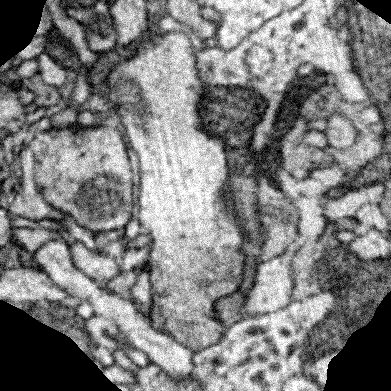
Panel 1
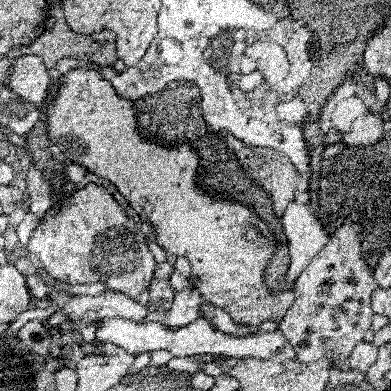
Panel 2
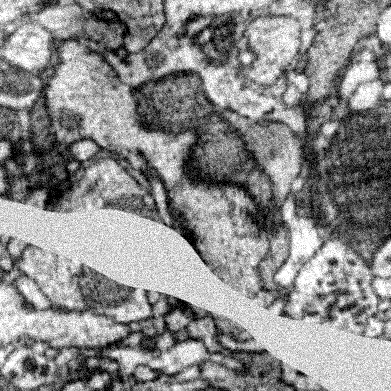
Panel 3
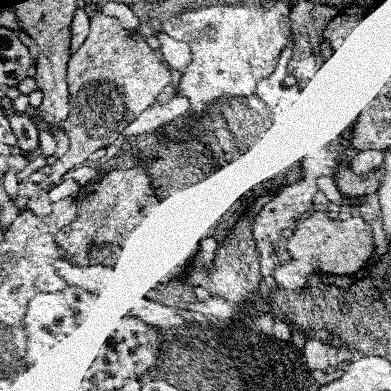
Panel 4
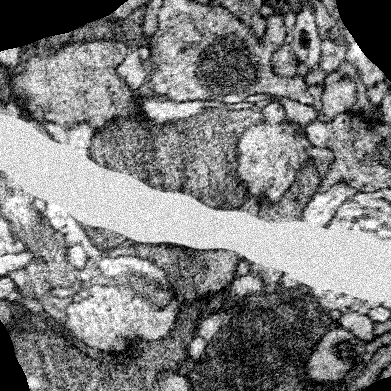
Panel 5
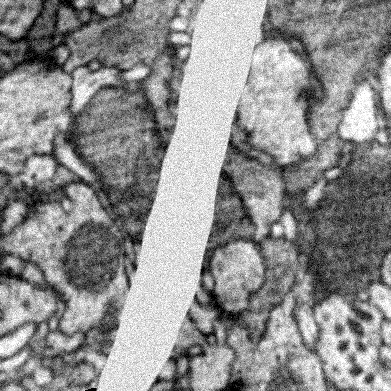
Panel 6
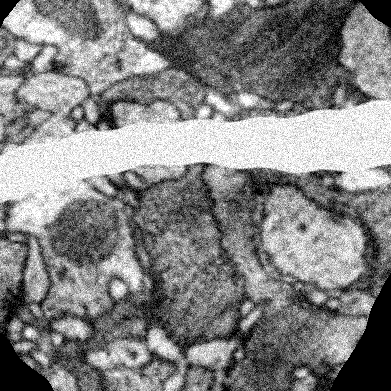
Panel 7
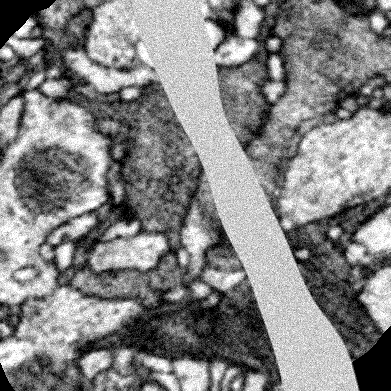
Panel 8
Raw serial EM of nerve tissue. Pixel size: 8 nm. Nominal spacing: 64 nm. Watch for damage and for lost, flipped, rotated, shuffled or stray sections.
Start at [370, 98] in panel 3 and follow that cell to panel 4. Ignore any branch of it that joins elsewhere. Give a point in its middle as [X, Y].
[315, 355]

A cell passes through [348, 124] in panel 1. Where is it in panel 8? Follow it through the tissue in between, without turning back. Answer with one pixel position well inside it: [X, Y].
[351, 162]

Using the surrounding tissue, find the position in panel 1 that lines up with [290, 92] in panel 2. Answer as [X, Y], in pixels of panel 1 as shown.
[332, 163]

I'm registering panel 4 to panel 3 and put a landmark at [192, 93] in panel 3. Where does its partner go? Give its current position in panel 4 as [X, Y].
[285, 180]

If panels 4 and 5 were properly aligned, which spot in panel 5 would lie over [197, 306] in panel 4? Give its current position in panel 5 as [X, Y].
[254, 286]

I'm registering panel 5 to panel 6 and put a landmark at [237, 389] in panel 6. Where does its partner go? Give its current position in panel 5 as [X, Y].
[366, 116]

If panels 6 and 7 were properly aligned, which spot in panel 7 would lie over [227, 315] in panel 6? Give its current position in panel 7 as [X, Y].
[109, 106]

